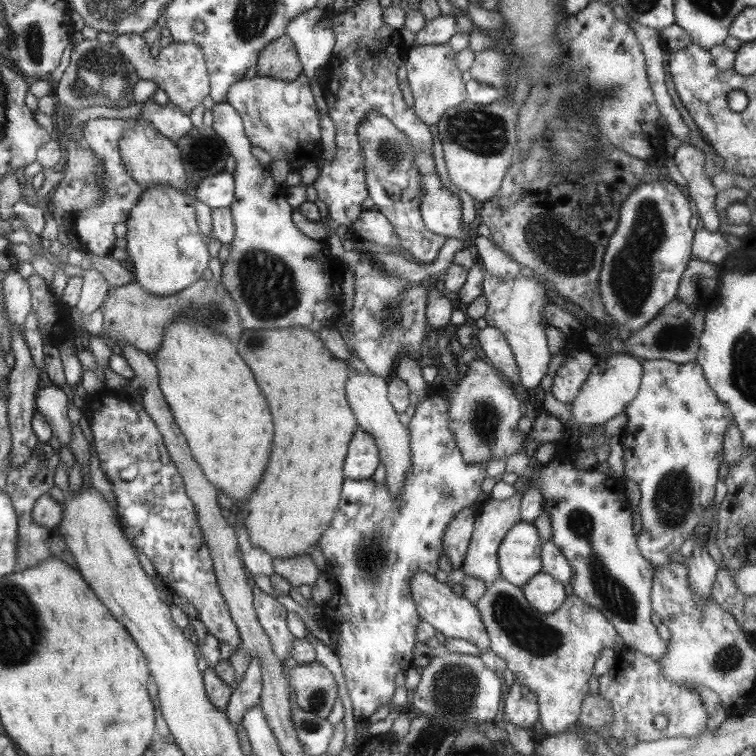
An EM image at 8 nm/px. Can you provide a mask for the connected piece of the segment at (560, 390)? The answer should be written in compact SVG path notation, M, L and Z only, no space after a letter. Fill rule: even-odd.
M581 350L574 356L568 356L553 378L552 394L554 394L554 398L564 404L572 403L583 384L590 378L594 368L594 355L591 351Z

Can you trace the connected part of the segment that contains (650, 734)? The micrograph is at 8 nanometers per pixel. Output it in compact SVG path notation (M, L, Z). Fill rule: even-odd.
M622 648L616 654L612 670L600 676L599 682L598 695L610 704L614 712L614 721L609 728L610 736L619 741L623 741L624 732L634 732L639 741L657 741L678 736L696 738L707 730L710 714L700 694L695 689L669 681L661 672L660 662L643 652ZM660 714L664 714L669 722L662 731L654 727L654 718Z

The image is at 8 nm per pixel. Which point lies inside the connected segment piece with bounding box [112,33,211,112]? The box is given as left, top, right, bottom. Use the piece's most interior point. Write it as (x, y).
(180, 70)

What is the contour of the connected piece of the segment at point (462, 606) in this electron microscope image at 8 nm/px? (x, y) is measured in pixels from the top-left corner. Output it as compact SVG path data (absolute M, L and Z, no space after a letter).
M418 572L411 582L411 592L416 608L424 622L428 622L438 632L447 638L464 639L476 645L480 650L489 650L491 636L476 605L464 597L460 597L449 588L446 583L439 582L428 572Z

